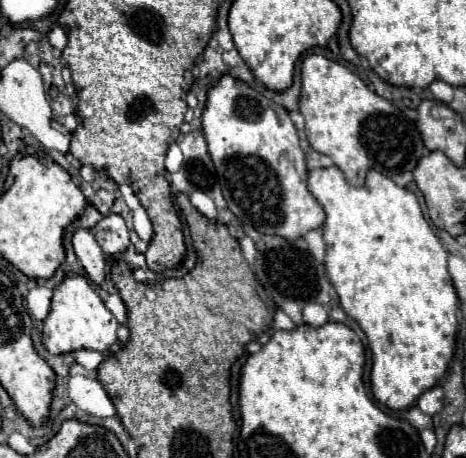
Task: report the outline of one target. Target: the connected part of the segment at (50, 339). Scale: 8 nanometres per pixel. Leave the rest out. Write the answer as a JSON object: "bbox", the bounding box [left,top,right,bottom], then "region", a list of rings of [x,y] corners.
{"bbox":[43,275,117,355],"region":[[[69,275],[57,289],[51,301],[51,311],[43,325],[43,345],[53,355],[67,355],[77,349],[91,349],[99,353],[109,353],[111,345],[117,339],[117,319],[113,313],[103,305],[101,297],[89,287],[87,277],[83,275]]]}

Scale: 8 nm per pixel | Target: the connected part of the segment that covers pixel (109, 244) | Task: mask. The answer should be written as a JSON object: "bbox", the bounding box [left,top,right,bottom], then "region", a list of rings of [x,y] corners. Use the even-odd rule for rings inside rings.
{"bbox":[91,213,131,257],"region":[[[115,213],[103,217],[103,219],[91,229],[91,233],[93,233],[95,239],[99,241],[101,249],[103,249],[107,255],[111,255],[111,257],[127,251],[127,247],[129,247],[129,243],[131,243],[131,241],[129,241],[129,229],[127,229],[123,217],[121,217],[121,215],[115,215]]]}

